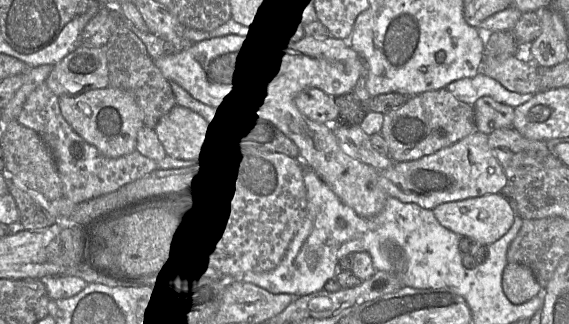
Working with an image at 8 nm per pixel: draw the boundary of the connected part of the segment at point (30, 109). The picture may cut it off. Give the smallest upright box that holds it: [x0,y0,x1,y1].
[17,82,158,204]

